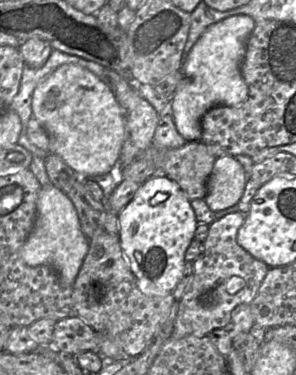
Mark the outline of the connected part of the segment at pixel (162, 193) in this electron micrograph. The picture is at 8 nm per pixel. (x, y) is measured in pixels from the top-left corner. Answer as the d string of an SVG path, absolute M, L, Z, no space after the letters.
M156 173L140 184L133 199L118 213L119 243L134 274L137 286L150 297L171 294L176 287L185 265L185 252L194 239L198 221L191 200L180 186L164 173Z

